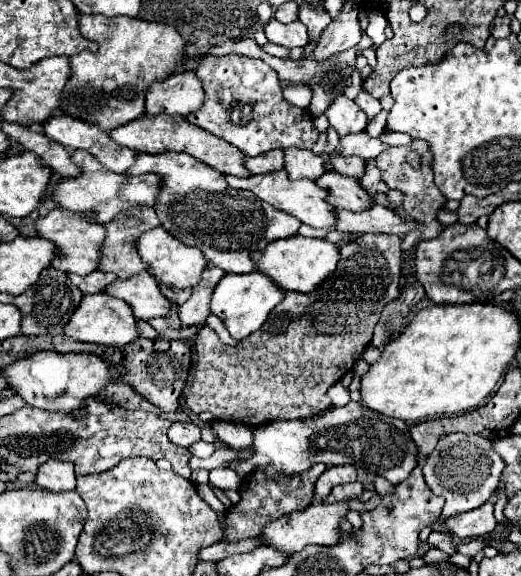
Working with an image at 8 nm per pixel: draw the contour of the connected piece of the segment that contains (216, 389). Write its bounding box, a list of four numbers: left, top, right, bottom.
[186,234,400,428]

